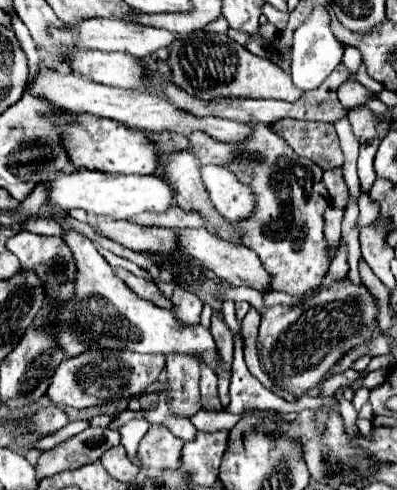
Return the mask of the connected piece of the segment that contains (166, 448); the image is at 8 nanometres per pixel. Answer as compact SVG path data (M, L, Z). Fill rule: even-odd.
M152 425L142 437L138 447L138 459L148 473L174 471L180 467L180 451L185 442L174 437L164 425Z

